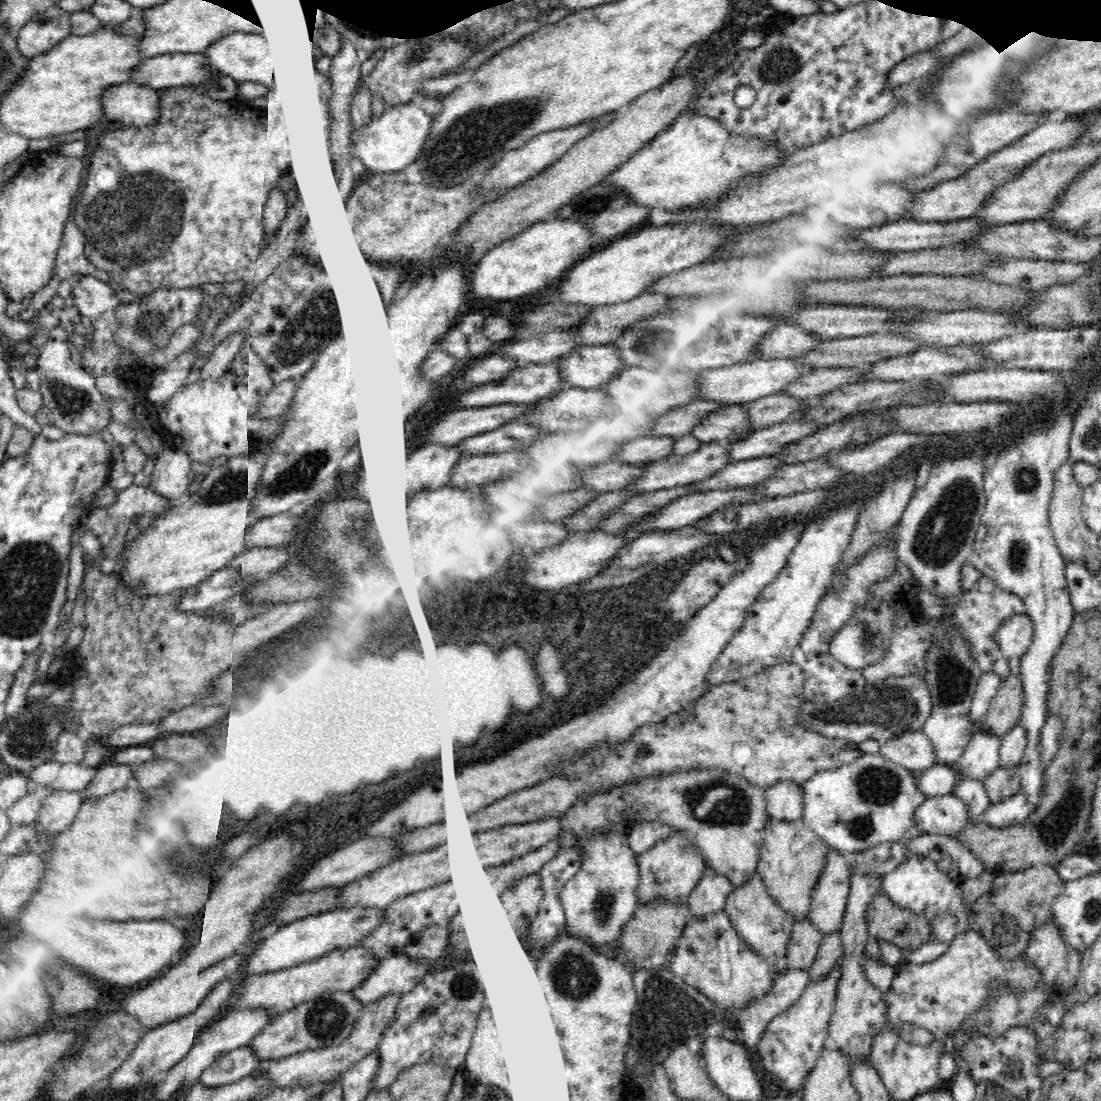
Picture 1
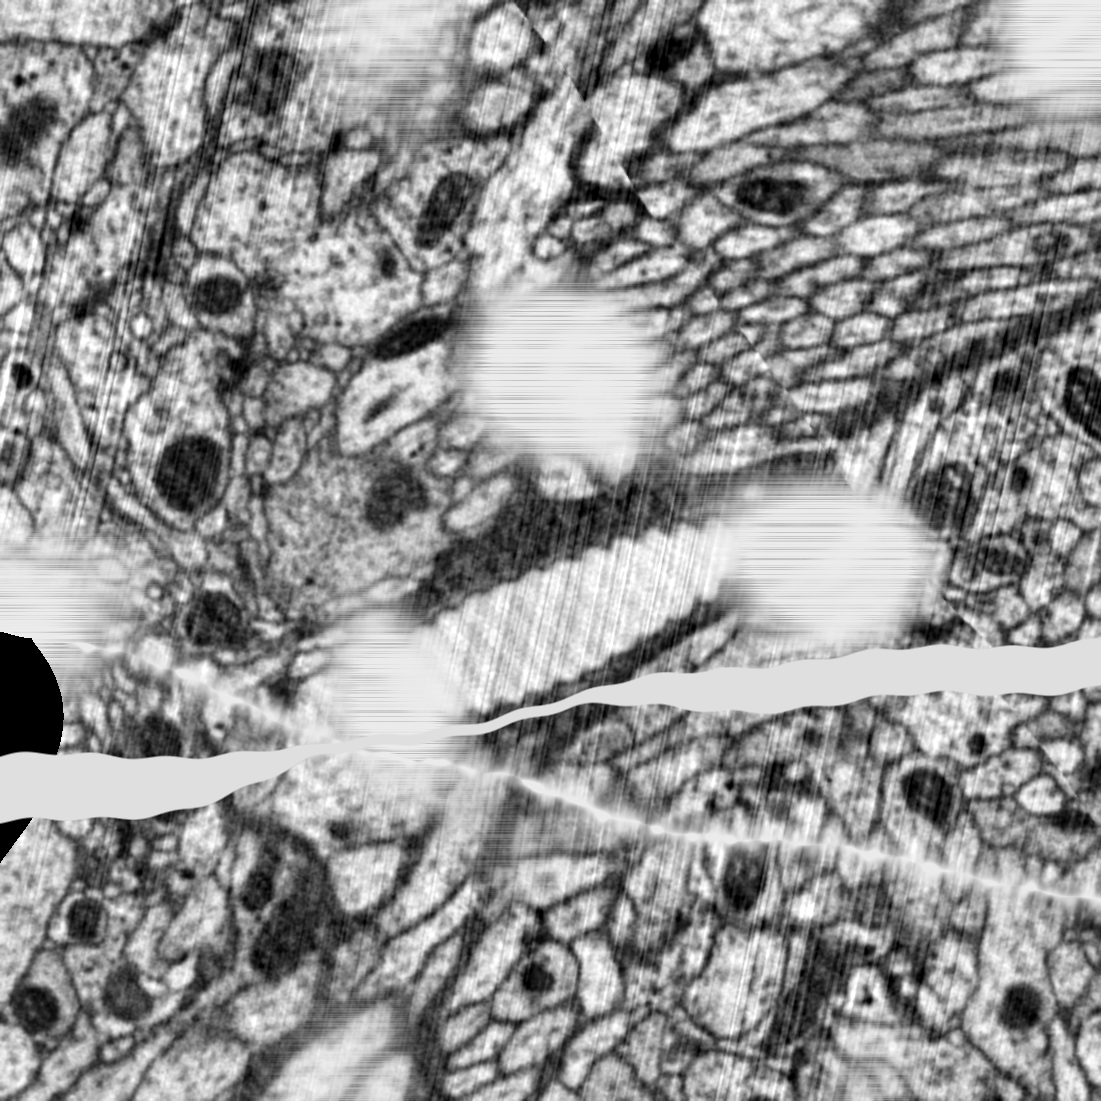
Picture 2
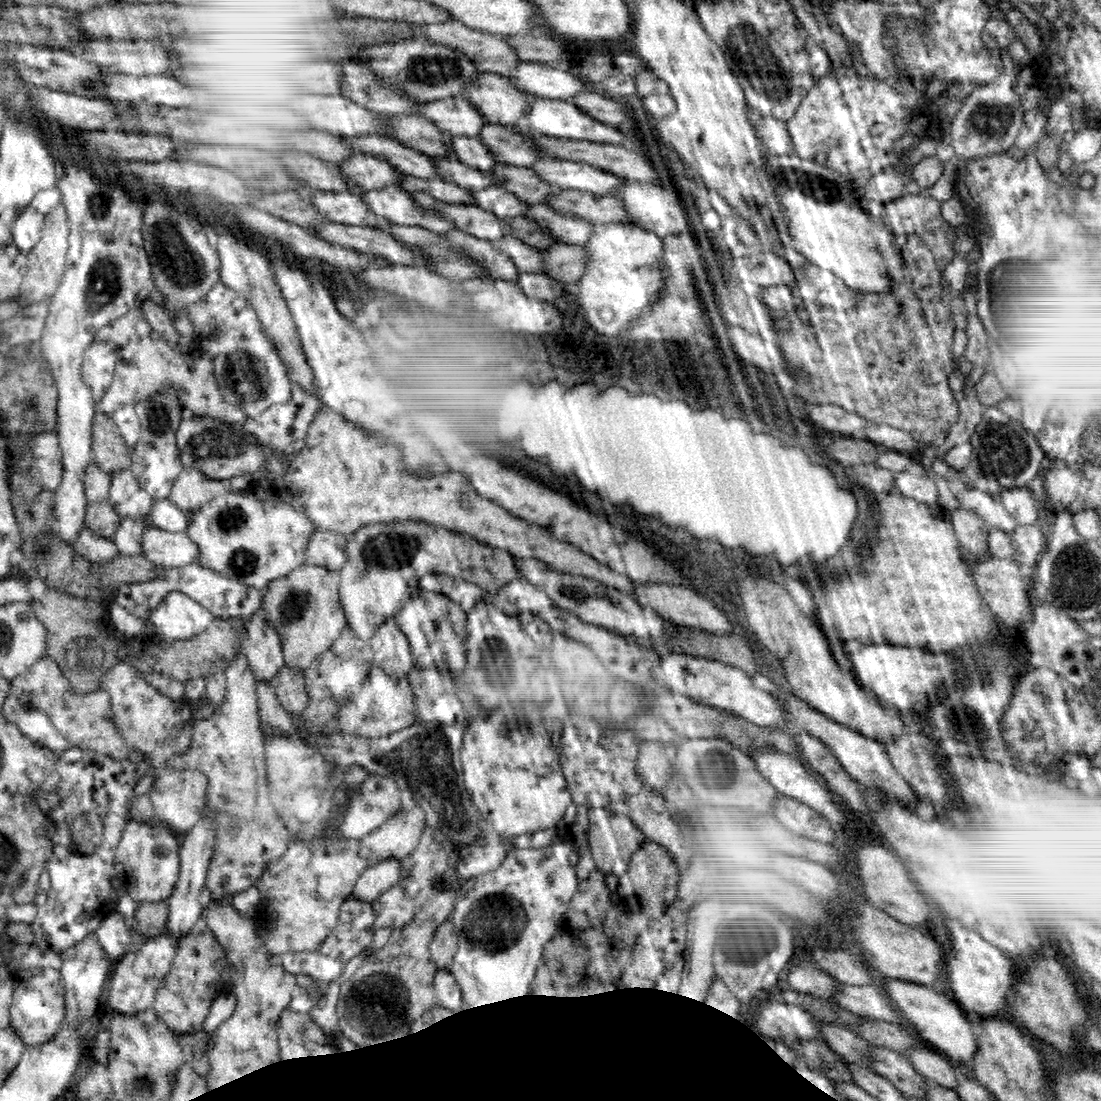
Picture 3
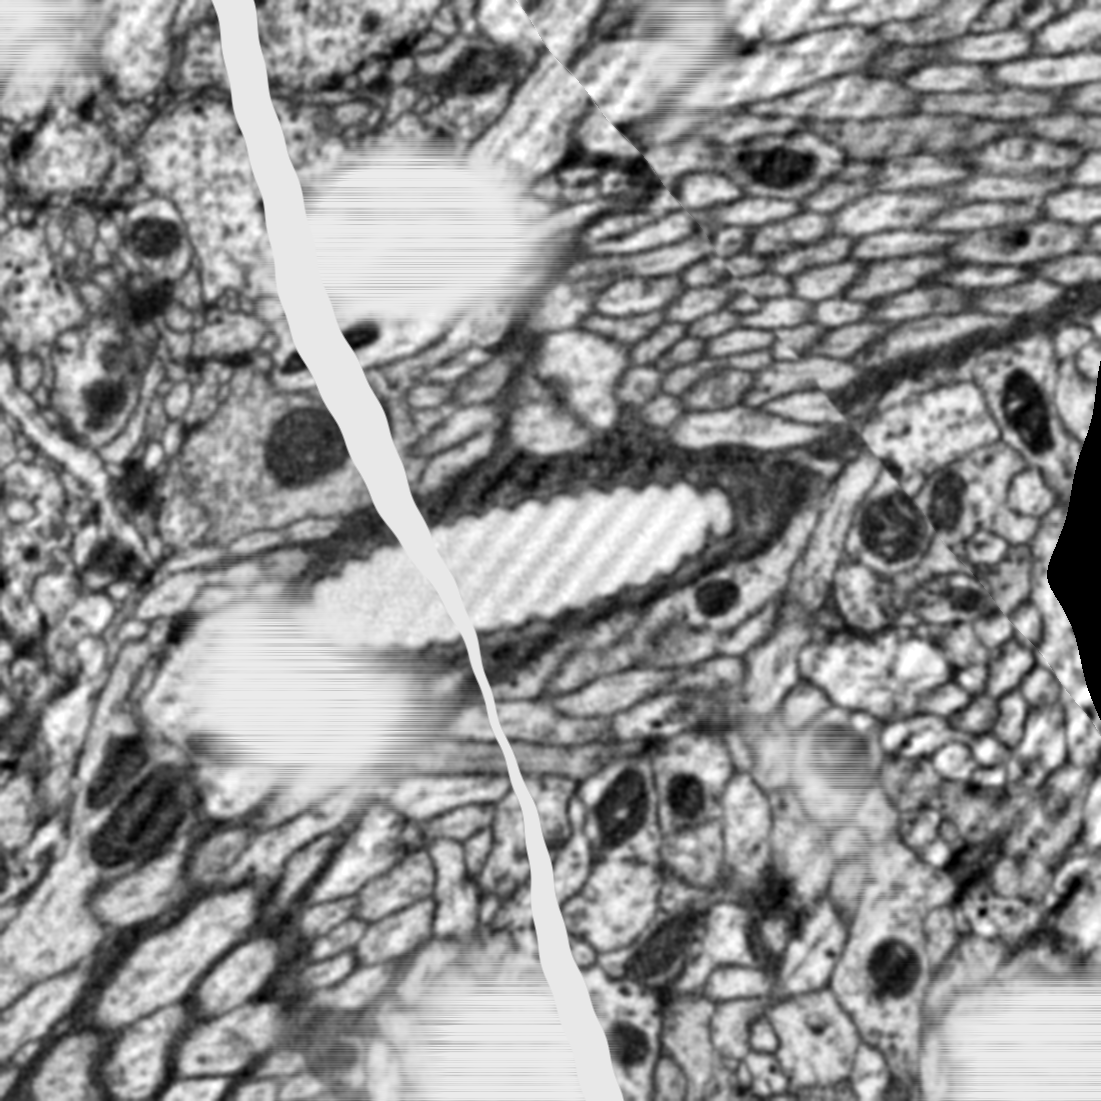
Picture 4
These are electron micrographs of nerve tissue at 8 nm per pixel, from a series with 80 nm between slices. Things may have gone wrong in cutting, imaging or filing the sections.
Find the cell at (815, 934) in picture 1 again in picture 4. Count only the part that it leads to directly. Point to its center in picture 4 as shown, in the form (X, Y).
(848, 842)

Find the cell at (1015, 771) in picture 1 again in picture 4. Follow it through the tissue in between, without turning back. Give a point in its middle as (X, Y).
(1042, 687)

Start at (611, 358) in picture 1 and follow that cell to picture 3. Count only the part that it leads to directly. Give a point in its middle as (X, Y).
(499, 103)

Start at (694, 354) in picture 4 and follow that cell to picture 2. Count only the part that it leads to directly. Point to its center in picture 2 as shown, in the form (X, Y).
(700, 375)

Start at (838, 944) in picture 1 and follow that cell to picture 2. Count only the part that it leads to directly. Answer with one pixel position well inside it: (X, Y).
(969, 917)

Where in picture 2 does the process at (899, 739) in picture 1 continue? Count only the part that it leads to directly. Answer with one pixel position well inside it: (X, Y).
(1005, 604)

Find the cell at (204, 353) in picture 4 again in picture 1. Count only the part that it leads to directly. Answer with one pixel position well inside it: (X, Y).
(111, 525)

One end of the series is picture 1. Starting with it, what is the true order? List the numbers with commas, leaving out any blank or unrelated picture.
1, 3, 2, 4

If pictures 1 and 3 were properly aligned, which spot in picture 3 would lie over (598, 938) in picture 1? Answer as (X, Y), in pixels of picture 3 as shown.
(498, 688)

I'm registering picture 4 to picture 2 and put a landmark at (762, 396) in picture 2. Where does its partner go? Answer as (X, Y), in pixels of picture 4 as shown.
(719, 375)

